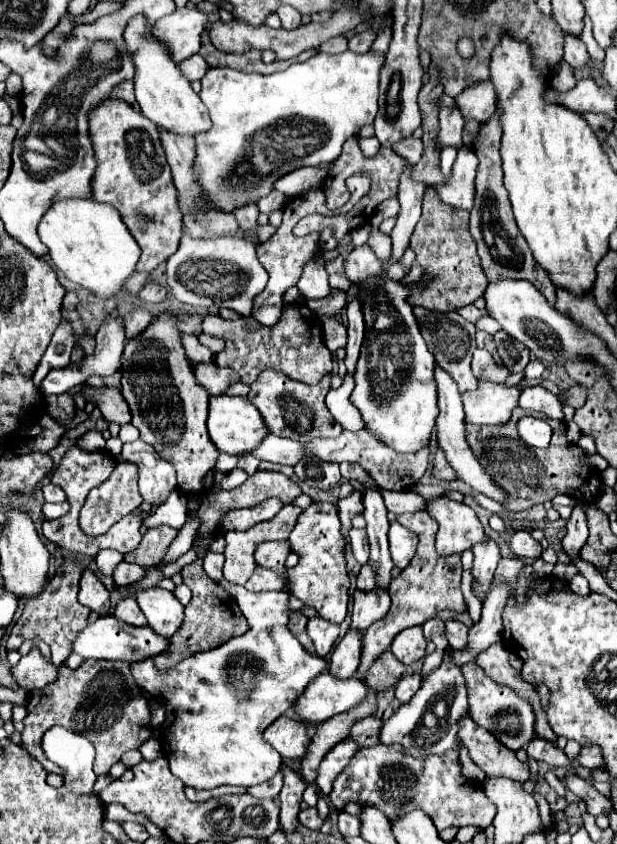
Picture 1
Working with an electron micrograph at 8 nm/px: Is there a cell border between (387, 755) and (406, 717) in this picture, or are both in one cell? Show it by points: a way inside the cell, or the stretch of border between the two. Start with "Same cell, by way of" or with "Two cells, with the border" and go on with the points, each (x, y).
Two cells, with the border (380, 743), (388, 745), (400, 744), (406, 755), (411, 755), (416, 759), (430, 755), (443, 755), (448, 751), (460, 751)

